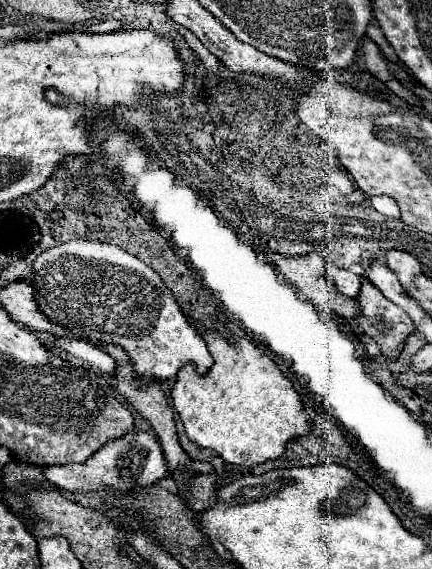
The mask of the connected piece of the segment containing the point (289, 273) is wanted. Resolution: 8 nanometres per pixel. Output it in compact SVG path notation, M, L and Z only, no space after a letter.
M256 247L256 253L260 253L260 257L266 257L268 263L274 265L274 273L278 275L278 279L282 281L288 281L288 285L292 289L296 289L300 295L304 295L304 299L308 299L314 307L326 311L326 313L338 313L340 317L346 317L346 319L354 319L358 317L358 305L356 305L356 299L348 299L344 295L340 295L336 289L332 289L332 285L326 281L324 277L324 259L320 253L312 251L308 255L300 255L300 257L290 257L280 255L279 253L270 252L267 249L260 249Z

